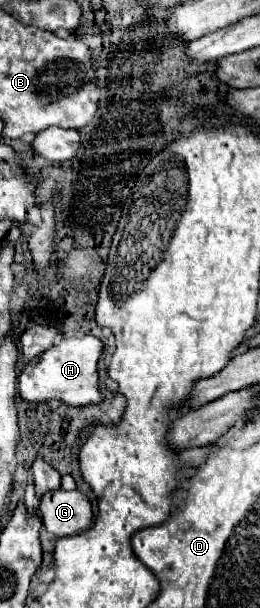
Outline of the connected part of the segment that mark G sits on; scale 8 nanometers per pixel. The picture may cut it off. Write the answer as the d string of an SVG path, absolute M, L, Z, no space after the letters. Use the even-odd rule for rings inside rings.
M54 490L40 498L42 522L54 536L74 536L92 524L92 504L80 490Z

